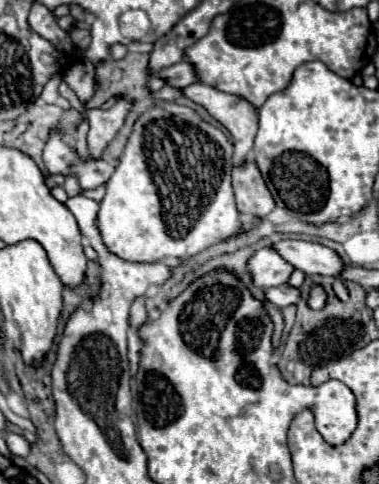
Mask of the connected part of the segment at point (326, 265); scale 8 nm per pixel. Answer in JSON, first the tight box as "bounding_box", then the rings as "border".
{"bounding_box":[273,241,345,277],"border":[[[279,241],[273,245],[295,269],[317,275],[333,275],[339,277],[343,273],[345,263],[337,255],[337,251],[309,241]]]}

